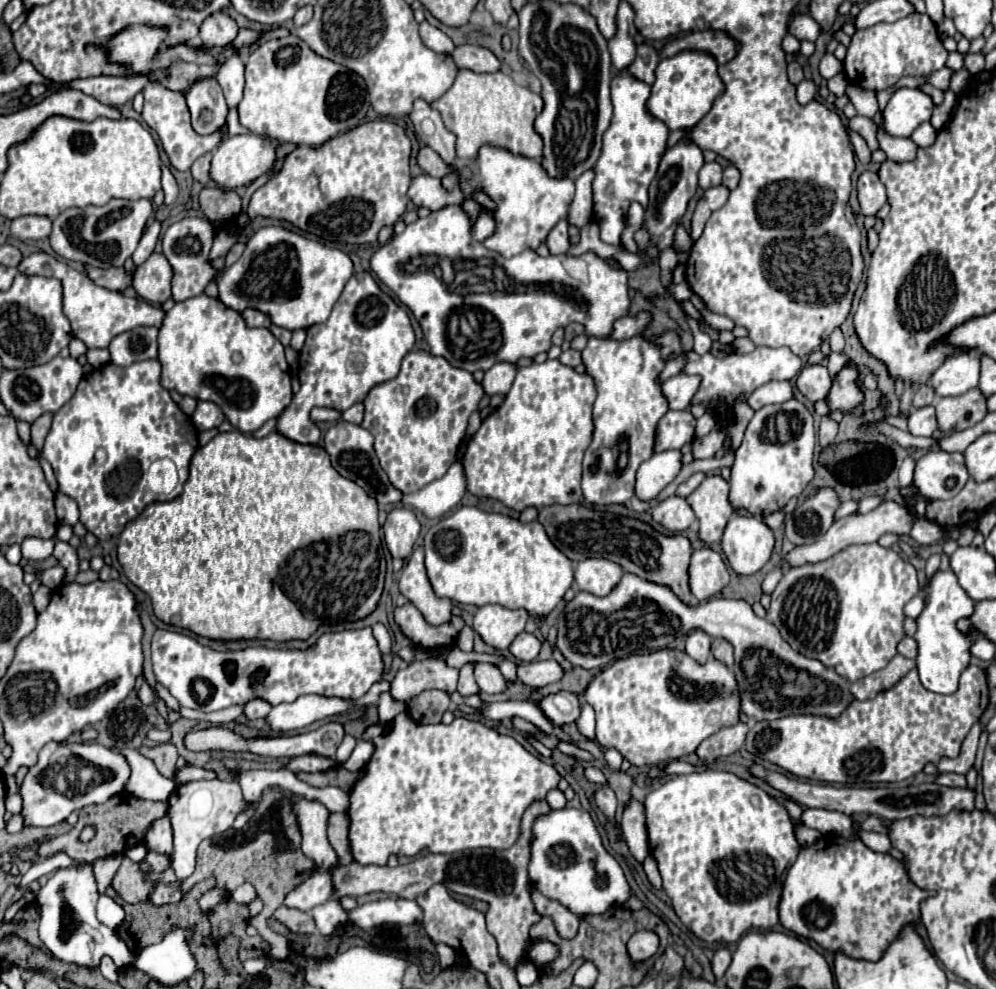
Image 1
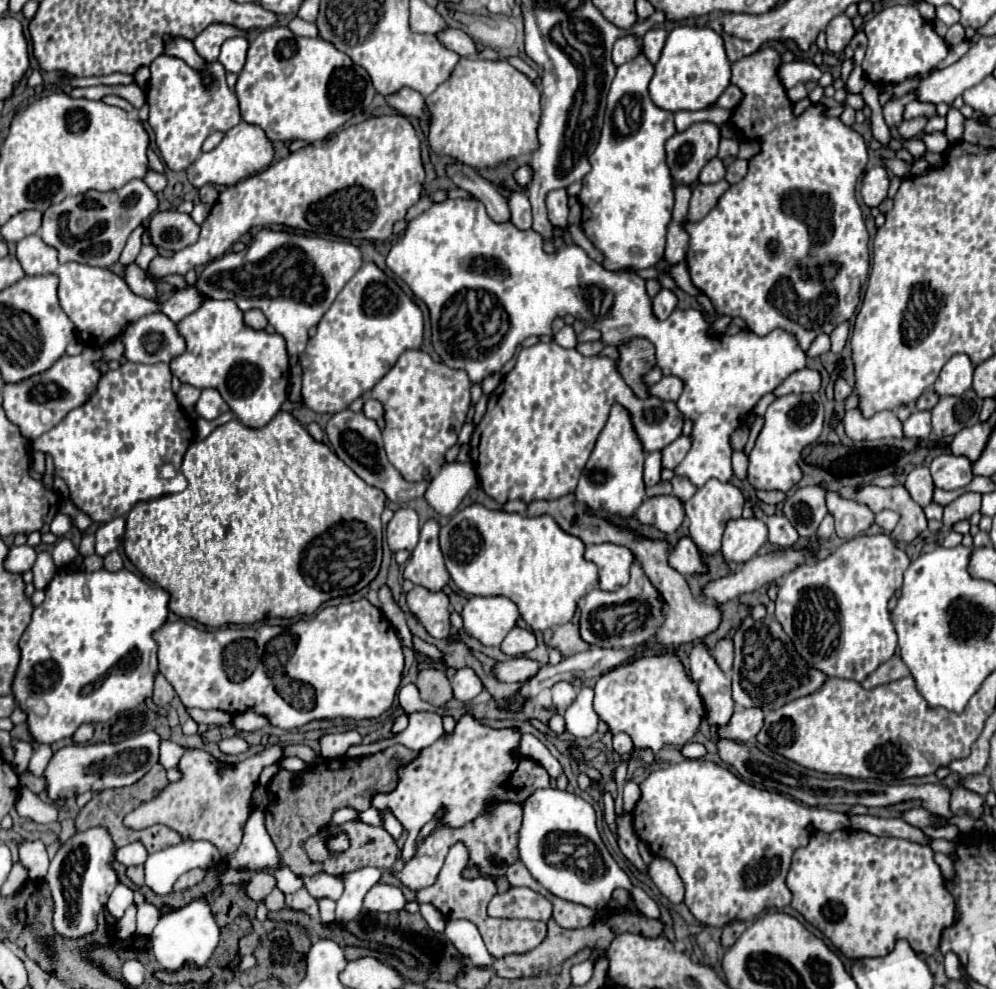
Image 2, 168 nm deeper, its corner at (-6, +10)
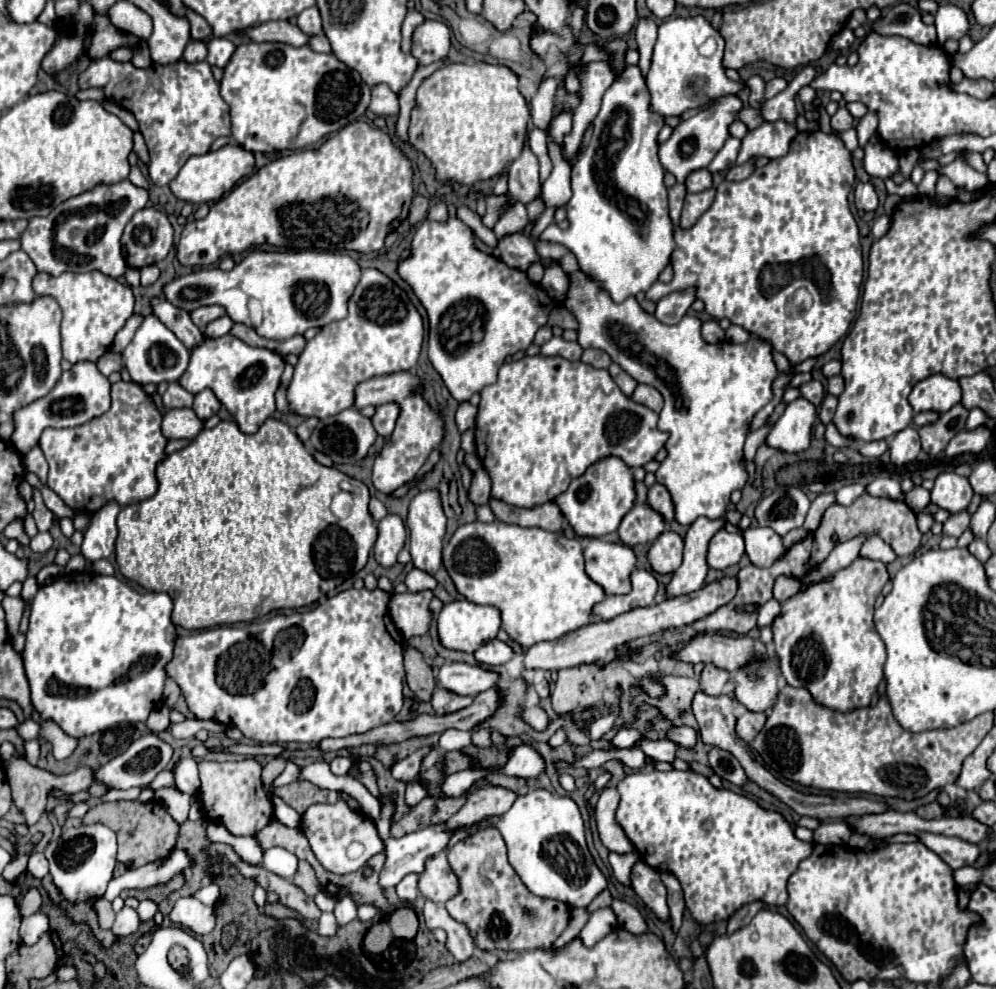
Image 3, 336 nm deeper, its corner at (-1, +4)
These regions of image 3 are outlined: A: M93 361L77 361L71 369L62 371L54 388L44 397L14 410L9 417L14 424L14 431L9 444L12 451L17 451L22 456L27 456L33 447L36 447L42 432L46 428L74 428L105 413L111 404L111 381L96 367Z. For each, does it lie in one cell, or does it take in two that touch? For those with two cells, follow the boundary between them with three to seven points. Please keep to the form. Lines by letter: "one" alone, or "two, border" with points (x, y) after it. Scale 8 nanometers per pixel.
A: one

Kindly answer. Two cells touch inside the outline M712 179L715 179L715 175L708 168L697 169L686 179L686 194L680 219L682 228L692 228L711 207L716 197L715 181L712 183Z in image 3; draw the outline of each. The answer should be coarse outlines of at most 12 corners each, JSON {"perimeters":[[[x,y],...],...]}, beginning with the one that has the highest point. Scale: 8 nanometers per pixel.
{"perimeters":[[[708,168],[693,171],[685,182],[686,193],[713,188],[715,175]],[[714,187],[686,193],[680,226],[692,228],[711,207]]]}

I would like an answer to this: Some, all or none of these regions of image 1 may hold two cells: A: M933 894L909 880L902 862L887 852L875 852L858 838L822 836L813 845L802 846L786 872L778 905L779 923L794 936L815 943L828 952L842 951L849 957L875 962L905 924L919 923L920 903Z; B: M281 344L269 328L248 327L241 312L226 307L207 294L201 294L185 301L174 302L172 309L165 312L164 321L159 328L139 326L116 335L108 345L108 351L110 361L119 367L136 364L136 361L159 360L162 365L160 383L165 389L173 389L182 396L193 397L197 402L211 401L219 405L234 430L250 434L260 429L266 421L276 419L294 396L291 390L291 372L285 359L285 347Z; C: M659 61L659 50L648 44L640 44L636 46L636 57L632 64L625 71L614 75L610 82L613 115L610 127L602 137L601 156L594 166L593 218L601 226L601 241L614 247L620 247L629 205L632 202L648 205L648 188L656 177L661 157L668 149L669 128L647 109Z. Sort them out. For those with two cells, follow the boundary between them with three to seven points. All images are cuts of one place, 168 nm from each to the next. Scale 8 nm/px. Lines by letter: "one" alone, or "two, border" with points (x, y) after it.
A: one
B: two, border (158, 328), (157, 343), (156, 358)
C: two, border (625, 71), (628, 71), (650, 86)

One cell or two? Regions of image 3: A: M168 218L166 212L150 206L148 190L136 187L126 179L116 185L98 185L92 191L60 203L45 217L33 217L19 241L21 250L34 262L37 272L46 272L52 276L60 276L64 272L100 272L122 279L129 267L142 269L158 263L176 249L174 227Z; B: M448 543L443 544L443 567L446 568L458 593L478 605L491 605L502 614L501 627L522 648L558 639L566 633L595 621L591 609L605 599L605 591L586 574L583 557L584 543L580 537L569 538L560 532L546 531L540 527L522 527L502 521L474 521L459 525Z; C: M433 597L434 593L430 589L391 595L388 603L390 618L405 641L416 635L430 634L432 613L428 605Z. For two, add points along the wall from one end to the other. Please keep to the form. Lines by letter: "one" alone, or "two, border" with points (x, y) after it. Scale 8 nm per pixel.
A: two, border (149, 205), (141, 208), (131, 217), (121, 234), (121, 254), (128, 267)
B: one
C: one

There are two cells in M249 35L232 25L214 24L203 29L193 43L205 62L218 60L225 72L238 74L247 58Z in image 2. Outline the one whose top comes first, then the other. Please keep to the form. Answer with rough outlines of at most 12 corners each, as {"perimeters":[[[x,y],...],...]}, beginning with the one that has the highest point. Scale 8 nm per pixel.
{"perimeters":[[[214,24],[193,40],[205,62],[217,61],[223,42],[250,33]],[[249,37],[223,42],[218,61],[238,74],[247,58]]]}

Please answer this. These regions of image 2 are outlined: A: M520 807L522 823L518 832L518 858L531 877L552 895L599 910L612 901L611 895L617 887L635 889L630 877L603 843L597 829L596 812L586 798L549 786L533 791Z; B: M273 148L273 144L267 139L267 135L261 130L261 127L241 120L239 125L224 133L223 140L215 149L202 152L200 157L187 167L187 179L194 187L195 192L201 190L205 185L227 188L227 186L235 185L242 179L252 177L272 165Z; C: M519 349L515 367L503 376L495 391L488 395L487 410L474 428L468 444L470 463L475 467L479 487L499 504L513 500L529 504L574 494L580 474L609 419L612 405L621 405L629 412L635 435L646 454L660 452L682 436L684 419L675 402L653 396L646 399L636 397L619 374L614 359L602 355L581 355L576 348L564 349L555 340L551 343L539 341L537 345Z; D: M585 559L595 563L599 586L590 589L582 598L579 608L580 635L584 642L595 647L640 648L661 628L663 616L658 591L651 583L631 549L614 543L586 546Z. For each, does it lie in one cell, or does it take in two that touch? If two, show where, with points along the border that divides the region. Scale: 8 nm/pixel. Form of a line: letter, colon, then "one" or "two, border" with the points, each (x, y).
A: one
B: one
C: one
D: two, border (634, 560), (629, 567), (629, 577), (624, 585), (615, 590), (605, 590), (597, 587)

